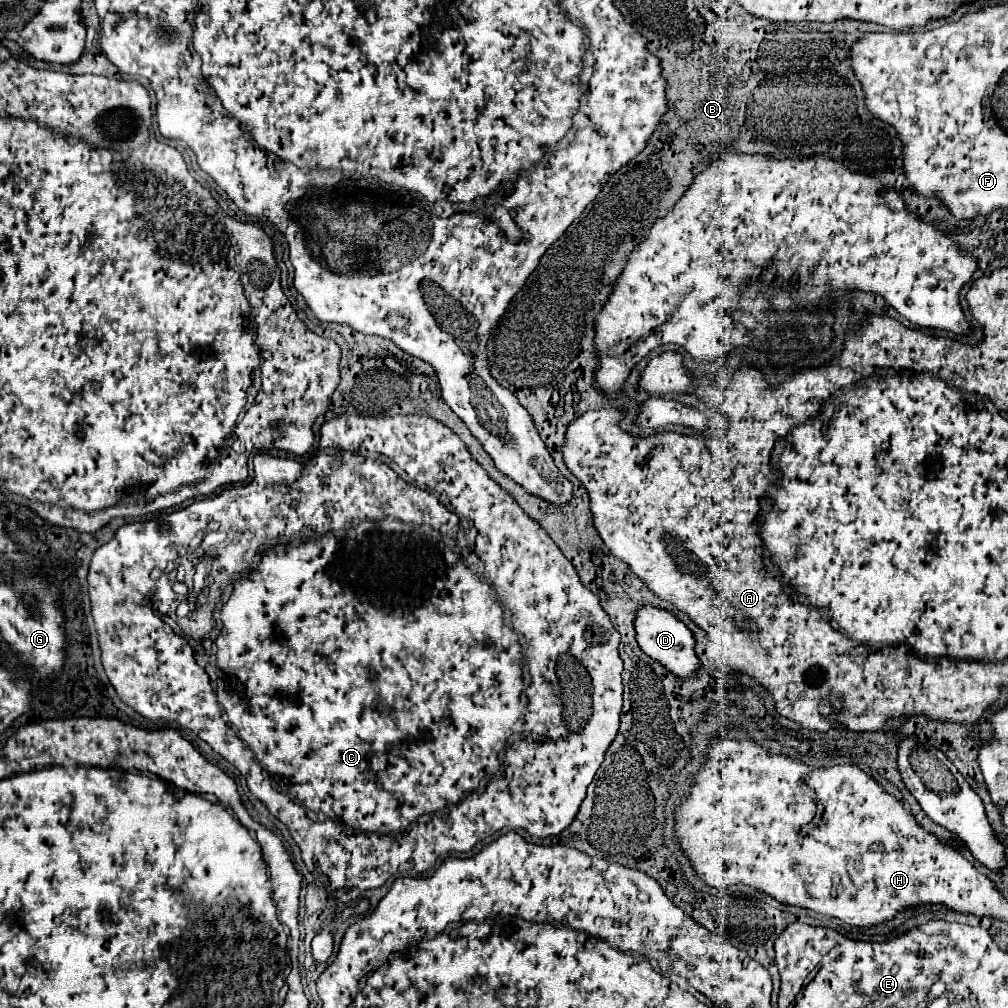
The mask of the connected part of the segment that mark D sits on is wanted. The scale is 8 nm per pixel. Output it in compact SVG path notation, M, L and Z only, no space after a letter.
M646 605L636 613L634 627L640 649L644 649L644 653L658 661L668 673L672 673L678 679L690 679L696 675L696 671L700 669L700 659L696 655L696 639L692 631L674 617L674 613Z

